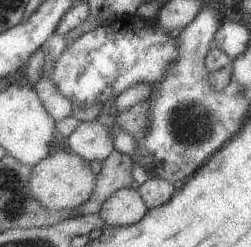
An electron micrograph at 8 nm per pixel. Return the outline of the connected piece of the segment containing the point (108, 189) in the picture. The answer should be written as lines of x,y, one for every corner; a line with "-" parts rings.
113,152
103,161
101,172
97,175
97,188
95,194
81,206
77,207
77,214
96,217
101,212
103,204
122,188
133,184
133,160
131,156
121,152

